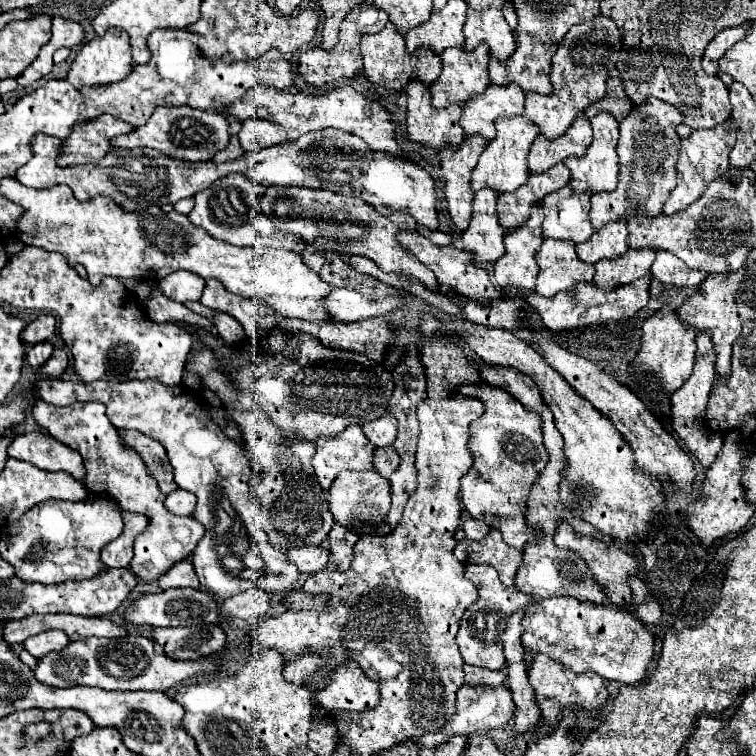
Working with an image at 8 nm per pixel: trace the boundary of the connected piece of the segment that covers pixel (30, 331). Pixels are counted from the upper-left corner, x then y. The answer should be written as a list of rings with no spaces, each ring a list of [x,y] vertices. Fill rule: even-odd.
[[[41,314],[41,316],[37,316],[37,318],[21,332],[21,338],[23,338],[27,344],[39,344],[39,342],[45,342],[45,340],[53,338],[55,328],[57,328],[55,316],[51,316],[51,314]]]

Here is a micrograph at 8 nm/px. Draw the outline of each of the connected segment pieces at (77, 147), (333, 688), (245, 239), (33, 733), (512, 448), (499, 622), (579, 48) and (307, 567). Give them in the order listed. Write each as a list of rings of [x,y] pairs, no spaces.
[[[103,114],[91,122],[77,124],[73,134],[63,142],[63,154],[59,166],[79,166],[101,160],[111,150],[111,138],[129,134],[135,128],[129,122],[121,122],[109,114]]]
[[[355,662],[341,664],[331,684],[315,694],[317,704],[329,712],[371,710],[379,704],[379,698],[377,682],[369,680]]]
[[[229,174],[227,178],[217,180],[207,190],[195,194],[195,208],[189,214],[189,220],[195,226],[201,226],[207,230],[213,238],[229,242],[233,246],[273,246],[273,248],[285,248],[293,252],[303,252],[305,242],[297,234],[289,234],[283,230],[275,230],[271,220],[263,216],[259,202],[265,194],[265,186],[253,184],[243,174]]]
[[[41,722],[41,724],[33,724],[33,726],[27,726],[27,738],[29,742],[35,738],[35,740],[41,740],[49,734],[49,724]]]
[[[463,384],[457,388],[459,394],[469,394],[471,398],[481,398],[485,414],[473,422],[469,450],[475,458],[471,470],[461,478],[461,500],[471,518],[485,522],[487,526],[499,528],[509,546],[523,550],[531,536],[541,536],[525,522],[527,496],[539,476],[539,472],[549,462],[547,450],[543,446],[541,418],[525,410],[517,400],[501,388],[479,384]]]
[[[467,564],[465,576],[477,586],[479,598],[475,604],[471,604],[461,620],[461,628],[457,632],[457,644],[463,660],[471,666],[483,666],[489,670],[501,670],[505,666],[505,654],[503,646],[499,642],[499,634],[505,630],[509,614],[513,614],[517,608],[527,608],[533,604],[533,600],[519,592],[517,588],[509,590],[507,586],[501,586],[501,580],[497,578],[497,570],[493,566],[485,564]]]
[[[597,16],[589,22],[581,22],[569,28],[563,42],[557,46],[551,68],[551,82],[555,90],[547,96],[527,94],[523,116],[539,128],[547,140],[555,140],[573,124],[573,120],[585,112],[585,108],[605,96],[605,80],[609,70],[621,54],[621,34],[617,24],[607,16]]]
[[[303,546],[303,548],[293,548],[287,552],[289,562],[297,566],[299,572],[303,574],[315,574],[323,570],[329,562],[329,550],[323,546]]]

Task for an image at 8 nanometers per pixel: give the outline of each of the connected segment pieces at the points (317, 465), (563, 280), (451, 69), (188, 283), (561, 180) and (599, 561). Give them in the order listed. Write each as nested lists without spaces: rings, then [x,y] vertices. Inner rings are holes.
[[[359,424],[345,430],[345,434],[337,434],[333,438],[321,436],[315,440],[317,452],[313,456],[315,476],[323,490],[329,490],[335,476],[341,470],[371,470],[373,468],[373,444],[365,438],[363,428]],[[347,446],[347,450],[345,450]]]
[[[547,238],[537,252],[539,276],[535,292],[541,296],[555,296],[559,292],[571,292],[577,282],[589,282],[595,268],[579,262],[575,246],[565,240]]]
[[[485,44],[477,46],[473,52],[465,52],[463,48],[449,48],[441,52],[443,60],[443,72],[439,80],[429,88],[433,92],[433,108],[445,108],[451,104],[463,104],[471,96],[483,94],[489,86],[489,74],[487,74],[487,64],[489,64],[489,48]]]
[[[179,270],[179,272],[169,274],[167,278],[163,278],[159,282],[159,286],[161,286],[165,296],[169,296],[175,302],[185,304],[185,302],[193,302],[193,300],[201,298],[205,280],[197,278],[197,274],[193,274],[193,272]]]
[[[561,162],[543,174],[531,174],[527,184],[521,186],[519,190],[501,194],[497,198],[497,216],[505,234],[511,234],[513,230],[521,228],[527,222],[533,206],[537,206],[549,192],[561,190],[567,184],[569,170]]]
[[[559,520],[557,524],[557,532],[555,532],[555,544],[557,548],[569,548],[573,552],[579,554],[581,560],[587,562],[589,570],[593,572],[595,580],[599,582],[599,586],[603,586],[605,594],[611,598],[611,602],[619,604],[619,606],[629,606],[631,604],[631,590],[629,590],[629,578],[637,574],[639,570],[639,562],[635,556],[631,556],[627,550],[615,546],[615,544],[605,544],[593,536],[577,536],[575,530],[565,522]]]

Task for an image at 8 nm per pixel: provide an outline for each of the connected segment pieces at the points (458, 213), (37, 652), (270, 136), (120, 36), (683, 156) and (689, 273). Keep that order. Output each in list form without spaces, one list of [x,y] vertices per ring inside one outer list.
[[[469,136],[463,140],[459,150],[445,148],[441,152],[441,170],[445,178],[447,210],[457,230],[465,230],[471,218],[471,172],[477,166],[477,158],[485,150],[487,140],[483,136]]]
[[[49,630],[49,632],[41,632],[37,636],[31,636],[25,640],[25,650],[35,656],[35,658],[43,658],[49,652],[57,652],[63,650],[71,640],[67,638],[65,632],[61,630]]]
[[[245,120],[237,136],[247,152],[257,152],[261,148],[287,142],[287,132],[279,124],[269,120]]]
[[[111,28],[105,36],[95,36],[91,42],[83,44],[79,56],[75,58],[71,72],[67,80],[81,90],[83,86],[103,86],[103,84],[113,84],[121,82],[129,76],[129,70],[133,68],[133,58],[131,58],[131,44],[129,44],[129,34],[119,28]]]
[[[723,122],[717,124],[715,128],[709,130],[693,130],[689,134],[689,138],[681,140],[681,150],[679,150],[679,160],[675,162],[677,168],[677,186],[673,188],[669,200],[663,206],[663,214],[671,216],[675,212],[685,210],[689,204],[693,204],[695,200],[699,200],[703,196],[703,192],[707,190],[709,182],[721,178],[727,172],[729,166],[729,152],[735,146],[735,138],[737,138],[737,128],[733,126],[733,122]]]
[[[665,250],[657,252],[657,258],[655,258],[653,266],[651,266],[651,274],[661,284],[671,284],[675,288],[701,286],[701,282],[707,278],[705,272],[687,268],[677,256],[673,256],[673,254],[665,252]]]

